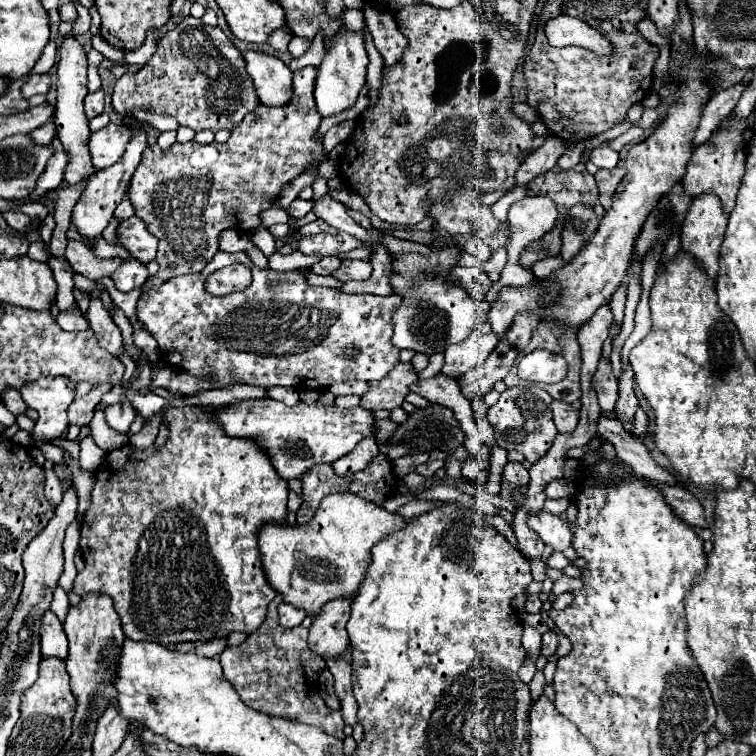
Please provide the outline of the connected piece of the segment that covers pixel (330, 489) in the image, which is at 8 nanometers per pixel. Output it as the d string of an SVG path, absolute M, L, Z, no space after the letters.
M316 465L312 471L308 471L308 475L304 475L304 479L302 479L304 503L300 505L300 509L296 513L298 523L308 523L316 515L320 501L326 495L336 493L340 483L342 483L342 479L334 473L332 465Z

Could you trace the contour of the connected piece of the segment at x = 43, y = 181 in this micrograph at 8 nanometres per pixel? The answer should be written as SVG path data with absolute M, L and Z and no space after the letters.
M54 135L52 149L54 149L54 153L52 153L52 157L50 157L50 161L46 165L46 171L42 173L42 177L36 183L36 189L56 189L62 183L62 179L64 179L64 171L66 171L70 155L62 147L58 135Z

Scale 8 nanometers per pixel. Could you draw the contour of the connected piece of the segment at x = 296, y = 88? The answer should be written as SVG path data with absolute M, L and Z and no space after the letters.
M302 67L294 71L292 79L292 99L280 107L268 107L260 103L252 113L248 113L240 125L232 129L232 135L226 143L212 141L210 145L200 145L196 141L176 143L170 151L160 151L160 147L148 147L142 155L138 169L132 175L128 197L136 209L136 215L148 225L148 231L160 239L158 257L160 271L150 277L142 291L164 285L168 279L184 273L198 273L212 257L218 253L218 241L222 231L240 229L244 233L262 227L260 213L270 209L280 197L280 191L286 183L304 173L310 161L322 161L322 145L316 141L316 131L320 125L320 115L314 105L314 83L318 67Z

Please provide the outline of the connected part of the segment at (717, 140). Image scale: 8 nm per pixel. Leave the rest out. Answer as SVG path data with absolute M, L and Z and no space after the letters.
M744 119L738 121L738 123L724 121L720 125L722 133L712 135L712 139L708 143L702 143L692 153L692 159L688 161L688 167L686 167L686 175L680 181L686 195L690 195L694 199L694 197L698 197L702 193L714 193L714 195L720 197L722 207L724 207L724 213L732 213L734 203L736 203L738 189L742 185L744 163L746 163L746 151L742 149L744 147L744 137L742 137L744 127L746 127L746 121Z

